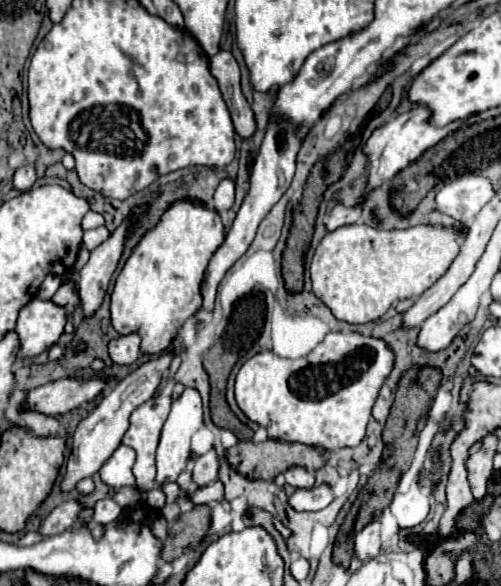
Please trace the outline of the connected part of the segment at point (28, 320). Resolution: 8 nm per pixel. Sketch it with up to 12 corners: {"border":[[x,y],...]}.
{"border":[[30,300],[18,316],[20,356],[50,348],[66,324],[66,308]]}

